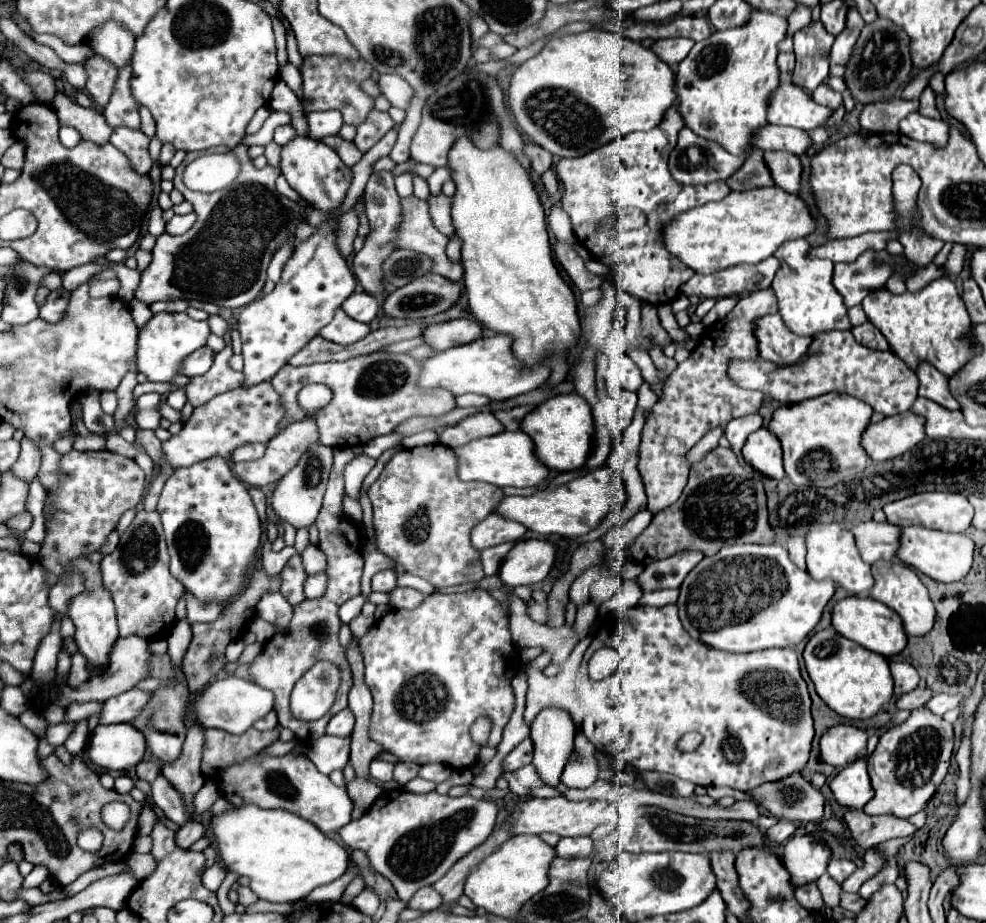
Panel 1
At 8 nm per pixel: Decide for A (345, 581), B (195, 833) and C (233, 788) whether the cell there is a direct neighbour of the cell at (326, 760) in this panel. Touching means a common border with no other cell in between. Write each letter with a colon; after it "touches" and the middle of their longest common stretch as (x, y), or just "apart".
A: touches (317, 739)
B: apart
C: touches (315, 765)

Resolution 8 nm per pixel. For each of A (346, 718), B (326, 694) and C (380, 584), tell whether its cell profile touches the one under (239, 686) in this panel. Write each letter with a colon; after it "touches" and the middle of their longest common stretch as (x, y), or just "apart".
A: apart
B: apart
C: apart

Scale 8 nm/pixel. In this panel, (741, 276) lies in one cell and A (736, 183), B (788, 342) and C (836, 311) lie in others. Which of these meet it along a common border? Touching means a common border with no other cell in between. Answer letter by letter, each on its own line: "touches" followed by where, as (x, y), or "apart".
A: apart
B: apart
C: touches (776, 270)

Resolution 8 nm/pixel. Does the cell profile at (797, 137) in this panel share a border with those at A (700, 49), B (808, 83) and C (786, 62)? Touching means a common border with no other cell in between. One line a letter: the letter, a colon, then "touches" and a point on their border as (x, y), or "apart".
A: touches (756, 134)
B: apart
C: apart

